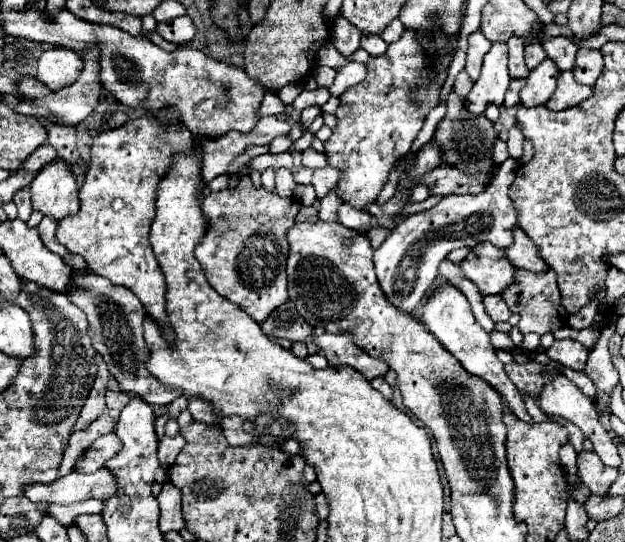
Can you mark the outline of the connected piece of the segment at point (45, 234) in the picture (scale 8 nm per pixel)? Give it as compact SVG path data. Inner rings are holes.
M42 219L42 223L38 225L38 233L40 233L40 239L42 239L42 243L50 249L50 251L54 251L56 255L60 255L60 257L66 257L66 255L70 255L70 251L64 247L64 245L60 245L58 241L56 241L56 223L54 223L54 219Z

